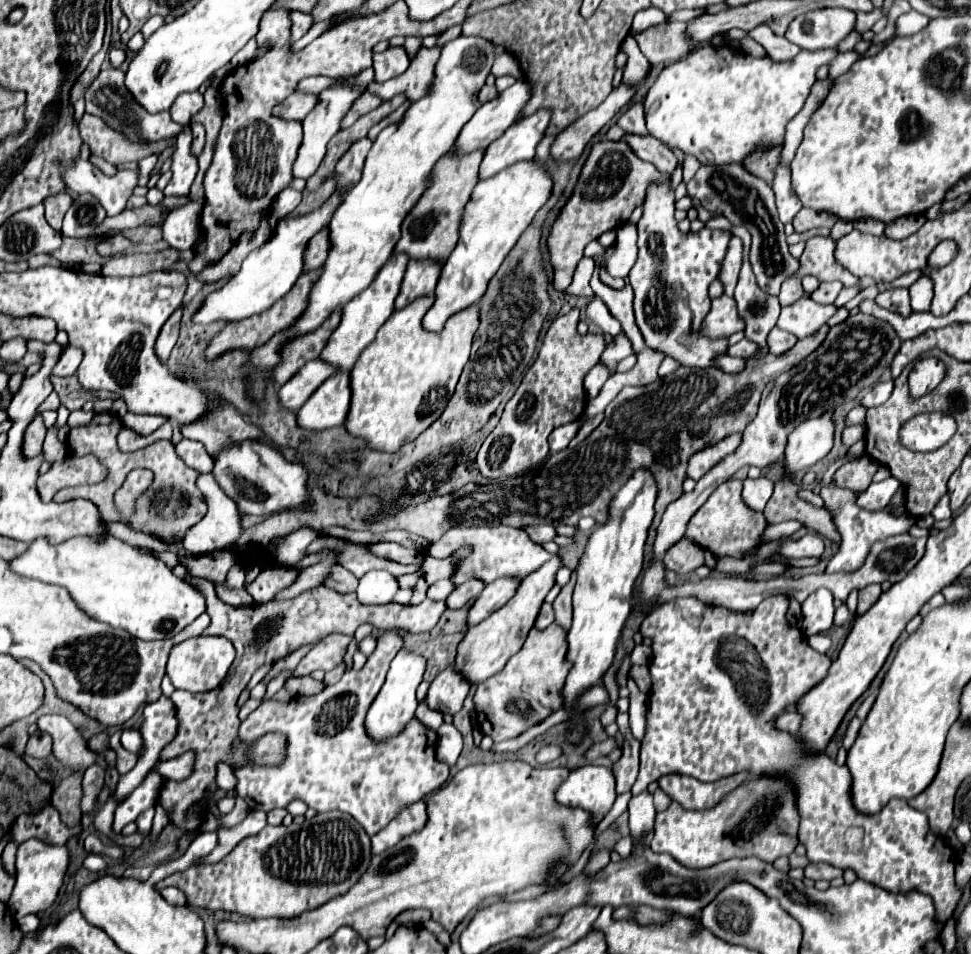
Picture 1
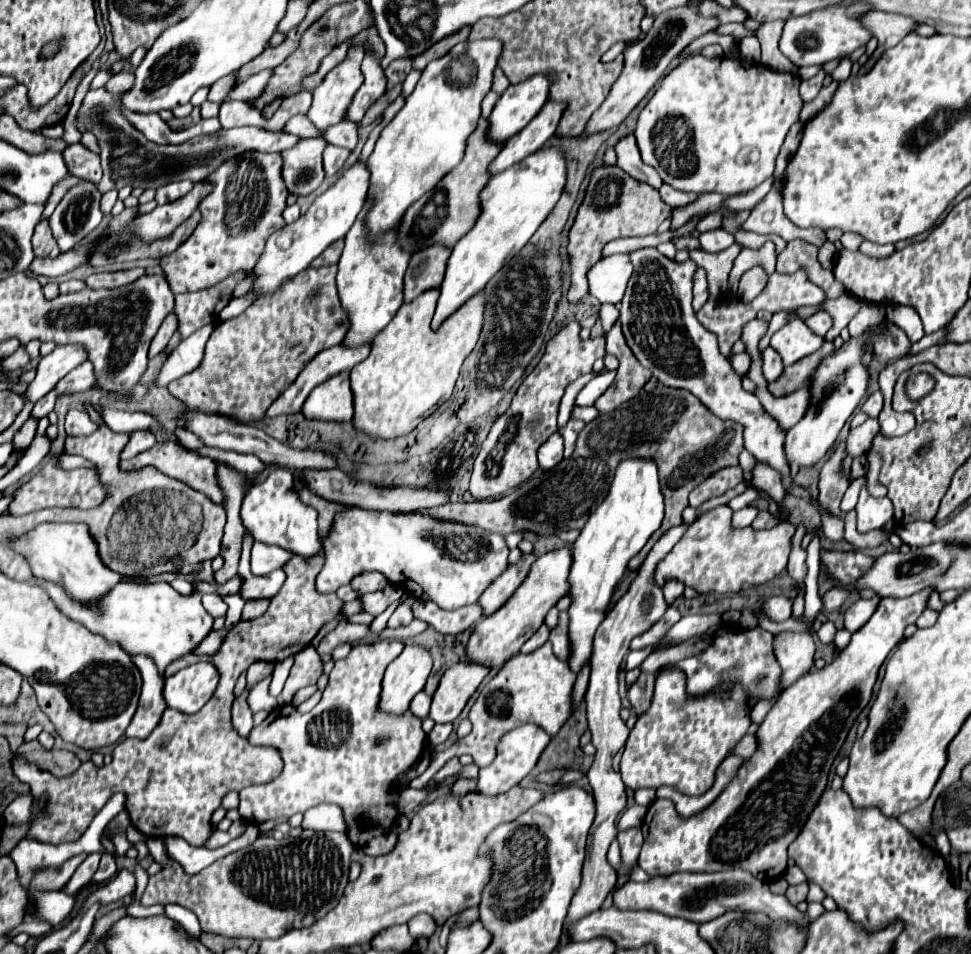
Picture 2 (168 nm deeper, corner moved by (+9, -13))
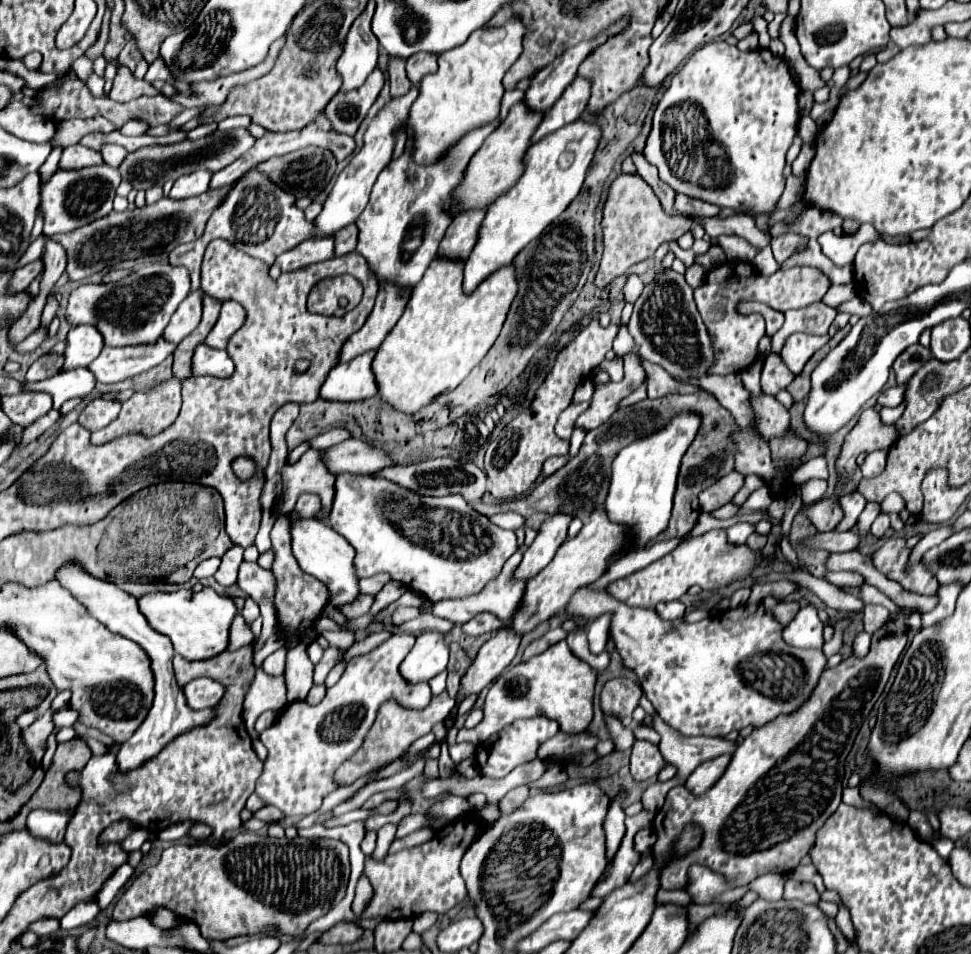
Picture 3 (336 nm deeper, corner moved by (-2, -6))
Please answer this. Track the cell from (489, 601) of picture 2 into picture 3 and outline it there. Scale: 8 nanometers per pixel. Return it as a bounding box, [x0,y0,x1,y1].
[516,514,572,578]

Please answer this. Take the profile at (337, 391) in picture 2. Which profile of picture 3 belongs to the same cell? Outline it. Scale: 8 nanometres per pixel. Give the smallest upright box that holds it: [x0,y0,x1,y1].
[320,350,378,402]

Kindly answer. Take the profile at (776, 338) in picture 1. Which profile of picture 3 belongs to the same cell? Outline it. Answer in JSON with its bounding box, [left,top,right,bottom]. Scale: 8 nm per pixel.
[760,354,794,396]

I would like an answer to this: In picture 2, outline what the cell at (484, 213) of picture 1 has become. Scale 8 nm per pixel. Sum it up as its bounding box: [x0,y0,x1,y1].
[431,147,565,329]

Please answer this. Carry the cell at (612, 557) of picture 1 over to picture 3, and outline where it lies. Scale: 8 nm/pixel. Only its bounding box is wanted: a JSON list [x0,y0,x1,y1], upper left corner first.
[606,412,702,550]

